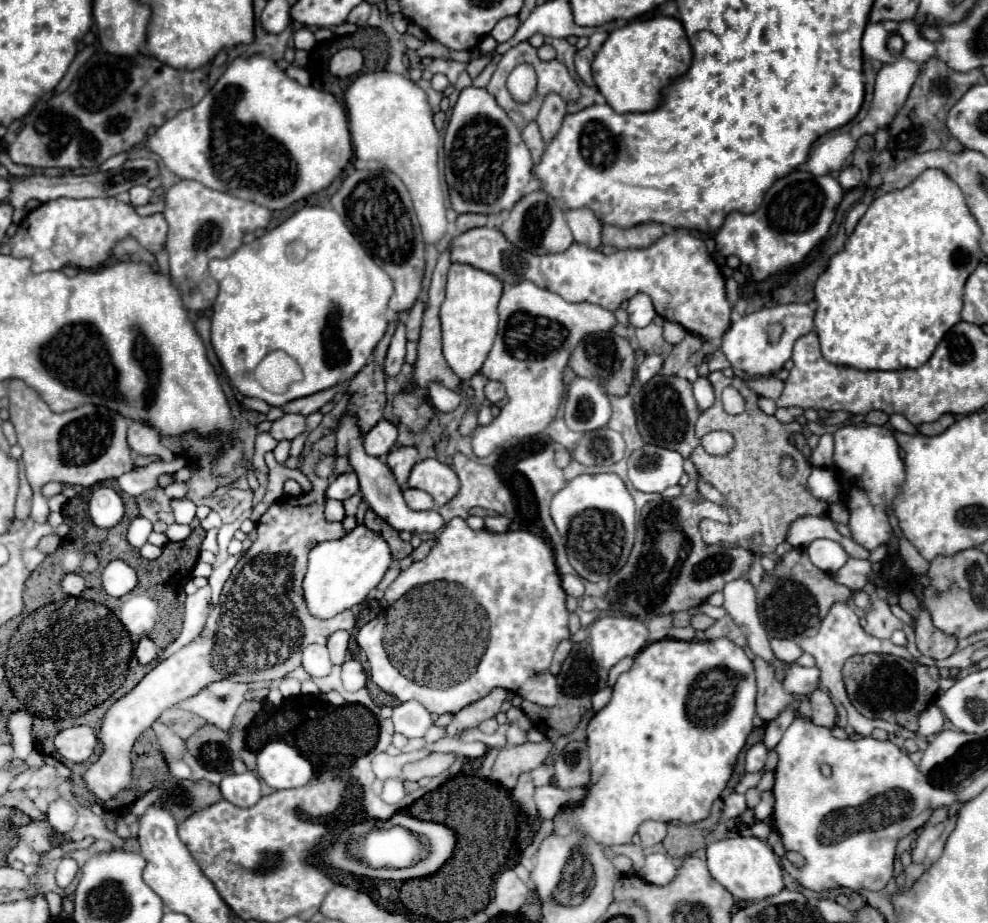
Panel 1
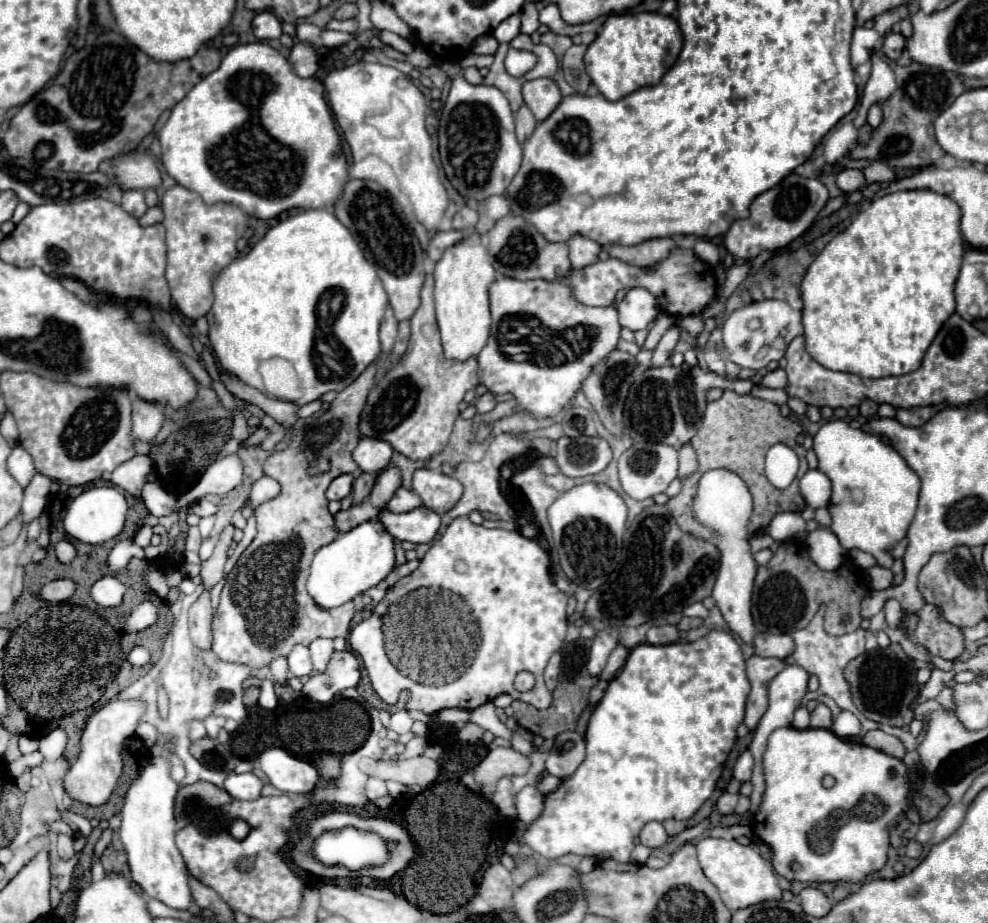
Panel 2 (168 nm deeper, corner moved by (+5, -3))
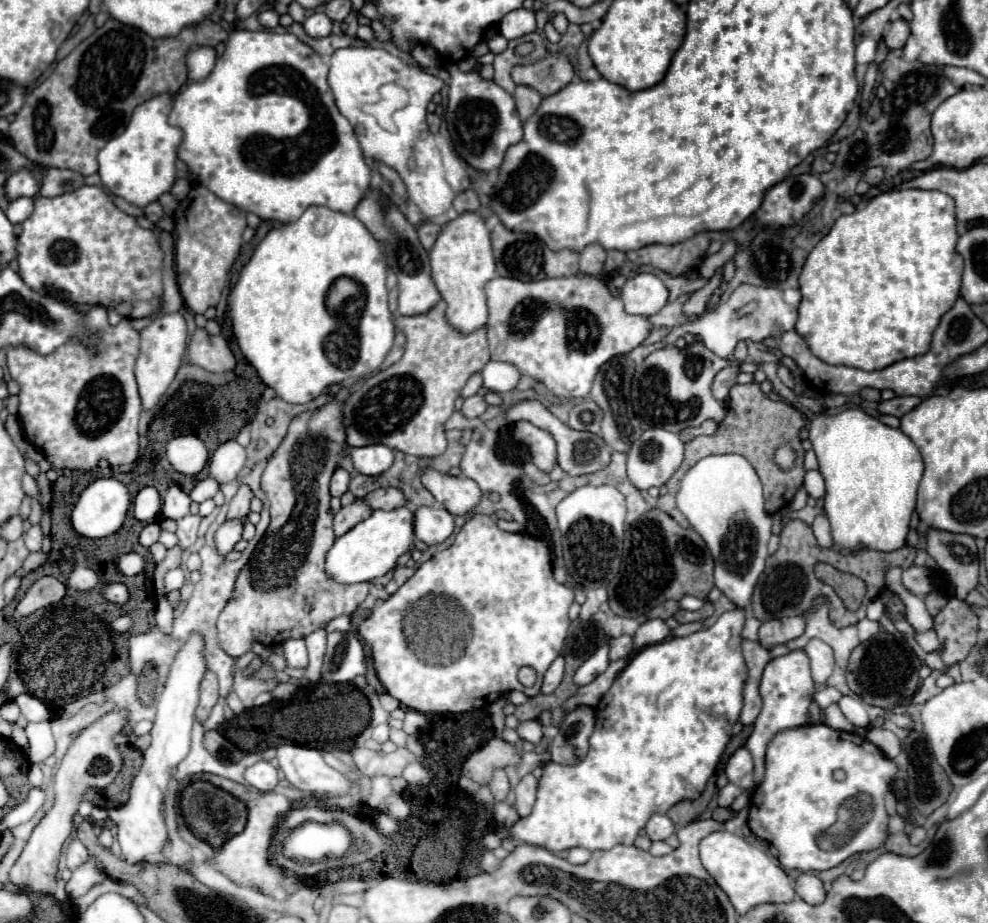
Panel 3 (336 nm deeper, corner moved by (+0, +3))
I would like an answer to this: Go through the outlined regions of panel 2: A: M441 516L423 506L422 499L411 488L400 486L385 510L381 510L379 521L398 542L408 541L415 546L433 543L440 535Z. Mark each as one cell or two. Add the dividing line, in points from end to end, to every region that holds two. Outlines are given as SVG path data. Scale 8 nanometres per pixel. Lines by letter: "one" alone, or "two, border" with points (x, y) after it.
A: two, border (422, 506), (401, 513), (384, 510)

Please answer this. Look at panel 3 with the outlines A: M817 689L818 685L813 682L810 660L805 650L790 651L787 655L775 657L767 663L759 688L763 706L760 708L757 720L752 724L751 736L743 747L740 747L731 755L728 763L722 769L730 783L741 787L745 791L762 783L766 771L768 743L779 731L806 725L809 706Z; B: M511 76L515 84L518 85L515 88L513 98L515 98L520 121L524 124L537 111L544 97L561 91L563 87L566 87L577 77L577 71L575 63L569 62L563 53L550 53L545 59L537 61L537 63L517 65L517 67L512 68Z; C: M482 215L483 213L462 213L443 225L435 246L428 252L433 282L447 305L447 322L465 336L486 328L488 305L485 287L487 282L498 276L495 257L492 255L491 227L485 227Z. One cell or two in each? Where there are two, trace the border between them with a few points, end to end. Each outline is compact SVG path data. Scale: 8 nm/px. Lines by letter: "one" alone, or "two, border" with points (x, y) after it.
A: two, border (743, 746), (750, 752), (753, 760), (753, 781), (755, 786)
B: two, border (518, 86), (520, 84), (529, 86), (536, 90), (543, 98)
C: one

